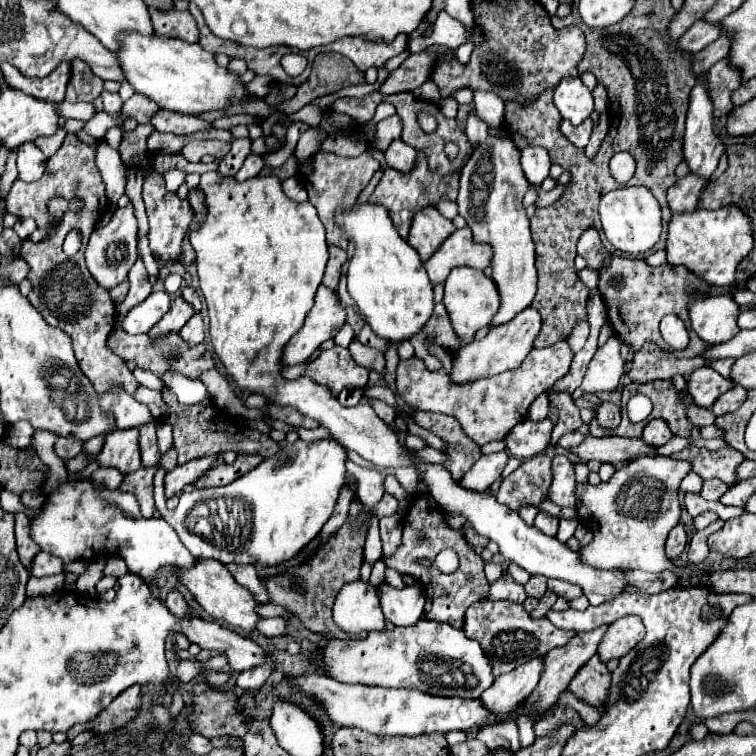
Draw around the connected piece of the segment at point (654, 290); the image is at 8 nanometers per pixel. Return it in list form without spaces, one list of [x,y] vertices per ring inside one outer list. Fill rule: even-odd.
[[[587,228],[587,230],[581,234],[581,238],[579,238],[579,242],[577,242],[577,252],[587,260],[587,268],[599,272],[599,286],[597,286],[597,288],[599,288],[601,298],[603,298],[603,304],[605,304],[605,308],[607,308],[607,322],[611,324],[615,336],[617,336],[623,344],[631,346],[633,352],[637,352],[645,342],[655,342],[655,344],[659,344],[659,348],[665,348],[665,350],[669,352],[669,346],[663,342],[663,338],[661,338],[661,334],[659,334],[659,322],[661,322],[661,318],[667,316],[667,314],[677,314],[677,316],[685,322],[685,326],[689,328],[689,336],[691,336],[689,346],[687,346],[685,350],[677,352],[677,356],[697,356],[697,354],[701,354],[701,352],[705,352],[705,350],[711,348],[711,344],[705,344],[705,342],[691,330],[689,316],[687,316],[687,294],[685,294],[685,290],[689,290],[689,292],[699,292],[699,290],[701,290],[701,292],[703,292],[703,290],[711,288],[711,290],[715,290],[713,294],[723,294],[723,292],[729,292],[729,288],[717,288],[717,286],[705,284],[699,276],[695,276],[693,272],[689,272],[685,266],[671,266],[671,264],[649,266],[645,260],[631,260],[631,258],[615,258],[615,256],[609,256],[609,252],[603,248],[603,244],[601,244],[599,234],[597,234],[595,228]],[[605,260],[609,260],[609,266],[603,266]]]

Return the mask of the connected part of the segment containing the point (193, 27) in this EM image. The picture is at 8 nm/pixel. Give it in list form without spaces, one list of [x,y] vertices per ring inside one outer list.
[[[149,10],[155,34],[171,36],[171,38],[181,38],[187,42],[197,42],[197,22],[195,18],[185,10],[171,10],[171,12],[161,12],[161,10]]]

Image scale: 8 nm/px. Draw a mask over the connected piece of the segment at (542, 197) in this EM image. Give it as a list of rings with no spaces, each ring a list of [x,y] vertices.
[[[563,184],[563,186],[557,186],[555,190],[551,190],[551,192],[545,192],[545,190],[541,190],[539,188],[539,198],[537,198],[537,206],[549,206],[549,204],[553,204],[553,202],[557,202],[559,200],[559,196],[563,196],[565,194],[565,190],[569,188],[569,184]]]

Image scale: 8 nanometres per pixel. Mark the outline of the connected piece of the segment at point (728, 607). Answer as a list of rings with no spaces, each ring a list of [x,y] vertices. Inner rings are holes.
[[[713,592],[708,597],[709,605],[721,607],[726,616],[729,616],[735,607],[751,600],[752,597],[745,594],[717,594]]]

